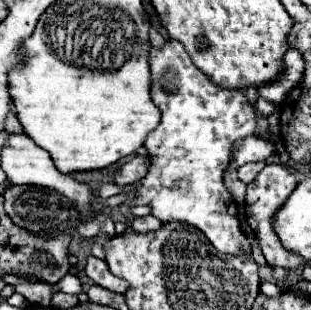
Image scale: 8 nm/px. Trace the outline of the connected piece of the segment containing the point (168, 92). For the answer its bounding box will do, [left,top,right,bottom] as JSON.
[132,39,256,255]

